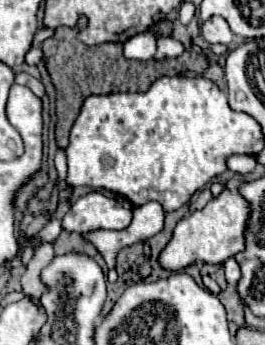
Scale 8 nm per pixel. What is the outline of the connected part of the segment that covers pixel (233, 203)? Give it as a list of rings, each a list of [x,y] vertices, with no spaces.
[[[225,187],[221,195],[213,197],[201,211],[195,211],[177,223],[171,241],[159,257],[161,265],[171,271],[183,271],[197,259],[203,263],[219,265],[235,253],[241,253],[245,249],[245,229],[249,223],[249,213],[249,201],[245,201],[245,197],[241,197],[239,191],[229,191]]]

